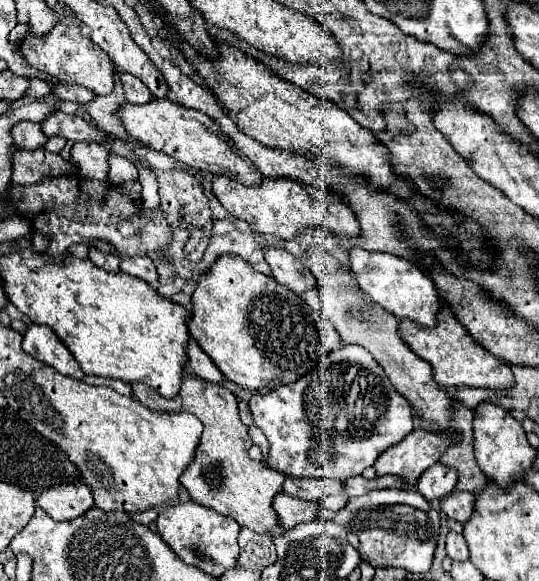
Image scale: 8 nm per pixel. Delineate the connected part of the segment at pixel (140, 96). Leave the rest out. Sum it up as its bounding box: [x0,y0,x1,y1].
[121,75,151,105]

